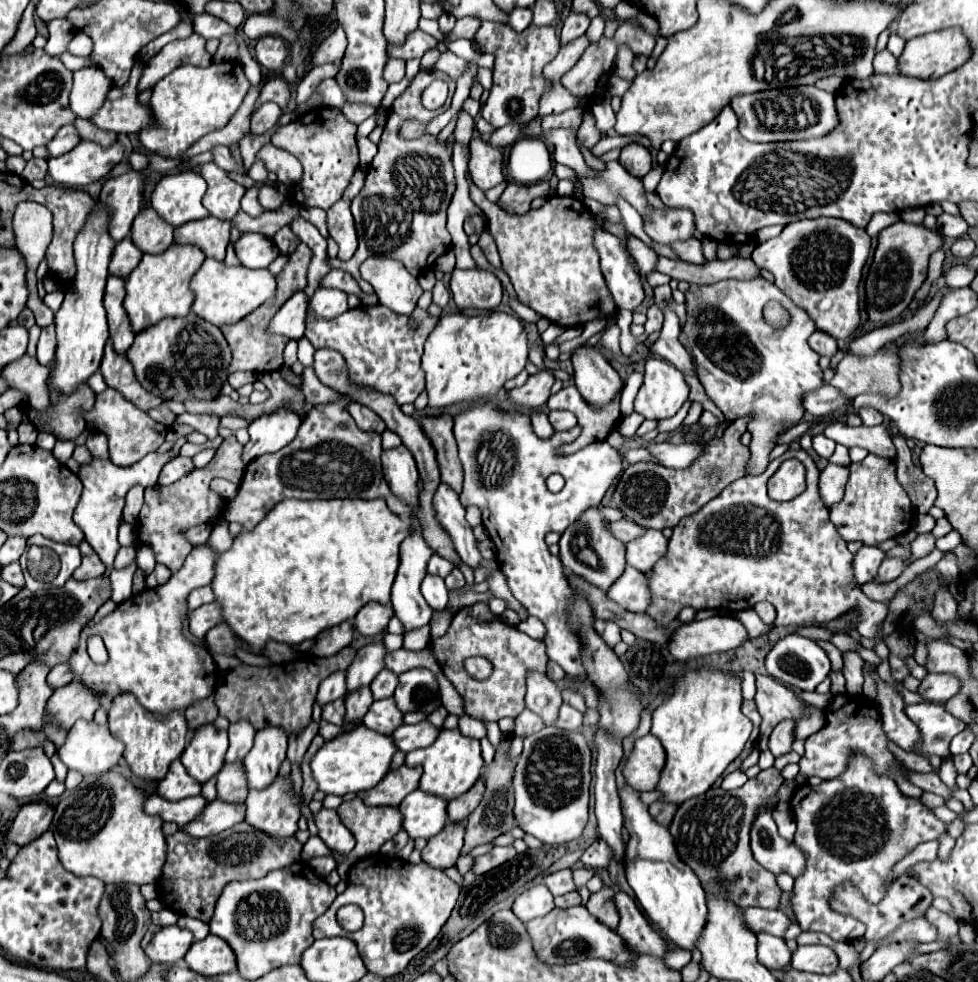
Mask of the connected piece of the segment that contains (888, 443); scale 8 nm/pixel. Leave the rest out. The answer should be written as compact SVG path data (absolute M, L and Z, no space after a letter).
M834 421L834 423L826 425L824 435L846 447L864 447L866 451L880 455L880 457L888 457L888 459L896 457L896 447L892 443L892 435L884 425L848 427L842 421L838 421L838 423Z

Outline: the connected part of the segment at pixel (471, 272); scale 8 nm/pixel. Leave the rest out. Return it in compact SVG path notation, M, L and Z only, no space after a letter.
M454 269L450 291L458 309L496 309L504 293L498 277L482 269Z

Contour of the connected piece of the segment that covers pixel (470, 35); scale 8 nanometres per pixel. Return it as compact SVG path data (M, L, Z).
M462 17L462 19L458 19L456 21L456 27L452 29L452 35L448 35L448 39L460 39L460 37L464 37L464 39L474 39L474 35L476 35L476 29L480 27L480 19L478 17Z

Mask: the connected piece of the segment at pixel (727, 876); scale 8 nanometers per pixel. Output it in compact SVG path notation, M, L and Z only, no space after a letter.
M770 767L760 771L756 779L746 781L740 789L724 791L712 787L708 793L684 801L670 823L680 859L692 867L706 889L716 889L716 883L722 881L730 889L730 899L740 907L778 909L780 905L782 891L776 877L756 863L752 855L750 829L756 815L764 809L768 799L776 797L782 783L780 771Z

